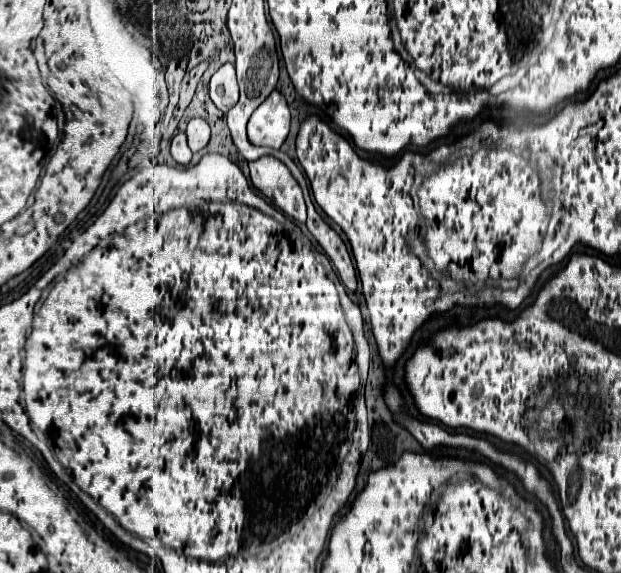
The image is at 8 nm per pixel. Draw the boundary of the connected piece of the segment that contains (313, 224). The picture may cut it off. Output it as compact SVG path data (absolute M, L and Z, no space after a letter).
M304 197L307 206L306 226L309 232L313 234L313 238L319 242L319 246L323 248L323 252L331 258L341 282L345 284L345 288L349 292L355 292L359 286L359 278L357 278L357 270L355 270L355 262L351 260L351 254L347 250L347 244L343 242L343 238L321 218L321 214L315 210L311 197Z

